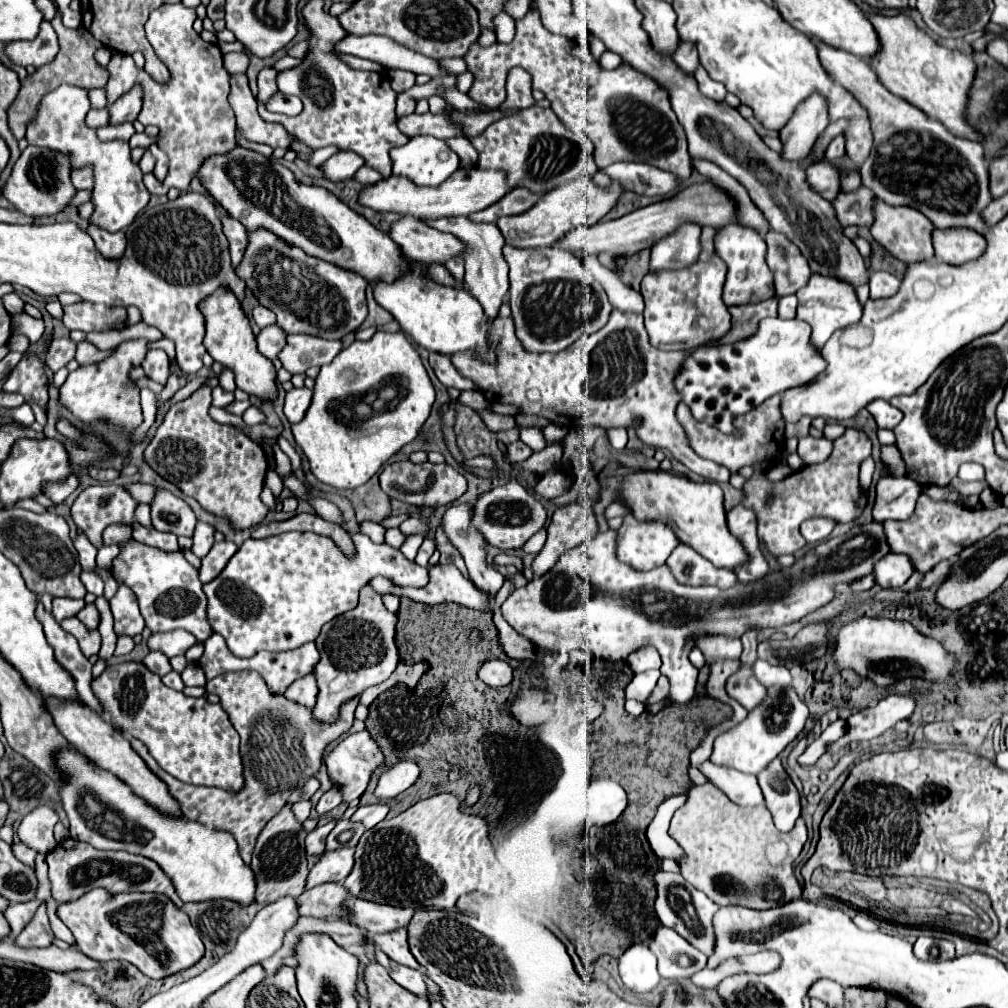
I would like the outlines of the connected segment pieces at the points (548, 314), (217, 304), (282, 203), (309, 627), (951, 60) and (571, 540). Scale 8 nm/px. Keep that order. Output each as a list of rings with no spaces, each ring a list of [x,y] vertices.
[[[503,246],[503,258],[509,264],[509,306],[513,312],[513,322],[517,328],[517,338],[527,352],[561,352],[571,346],[583,334],[593,334],[605,326],[613,306],[609,304],[603,286],[593,278],[593,274],[583,266],[581,258],[573,252],[561,248],[513,248]]]
[[[219,288],[213,292],[213,296],[207,296],[205,302],[199,304],[201,314],[205,316],[205,348],[213,356],[213,360],[221,362],[223,366],[229,366],[235,372],[237,388],[251,396],[259,398],[275,398],[277,396],[277,384],[275,384],[275,366],[271,360],[261,356],[261,352],[255,346],[255,336],[249,326],[249,318],[245,316],[237,296],[229,292],[229,288]]]
[[[235,146],[233,152],[209,156],[209,160],[201,164],[197,176],[227,214],[237,218],[249,232],[259,228],[271,230],[291,246],[325,262],[353,270],[367,282],[393,282],[405,272],[407,262],[389,234],[377,230],[329,190],[297,182],[287,166],[271,162],[271,158],[265,158],[263,154]]]
[[[287,532],[263,540],[245,540],[237,554],[229,560],[227,568],[215,580],[203,586],[209,600],[207,614],[211,628],[225,638],[229,650],[239,658],[249,658],[261,650],[295,650],[301,648],[301,644],[315,642],[323,624],[355,608],[361,586],[373,576],[385,576],[397,586],[423,588],[429,584],[429,570],[407,560],[401,550],[395,550],[387,544],[375,544],[359,532],[351,534],[351,540],[357,544],[357,558],[353,560],[343,556],[333,540],[313,532]]]
[[[869,14],[869,20],[873,28],[877,28],[877,38],[881,40],[881,56],[871,60],[873,70],[881,78],[881,84],[895,96],[901,96],[931,118],[945,124],[949,132],[975,142],[983,140],[983,136],[977,134],[963,118],[969,86],[977,70],[971,56],[937,44],[925,30],[915,24],[909,14]]]
[[[569,504],[565,508],[555,510],[551,524],[547,528],[547,544],[533,562],[535,576],[543,576],[551,566],[555,566],[555,562],[565,550],[575,548],[585,540],[593,540],[595,536],[597,536],[595,516],[581,504]]]

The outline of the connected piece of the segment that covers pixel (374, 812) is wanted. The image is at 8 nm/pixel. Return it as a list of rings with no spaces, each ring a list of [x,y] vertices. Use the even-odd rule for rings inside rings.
[[[387,804],[361,806],[361,808],[351,816],[351,820],[365,824],[365,828],[373,828],[373,826],[377,826],[381,820],[385,820],[387,812],[389,812],[389,806],[387,806]]]

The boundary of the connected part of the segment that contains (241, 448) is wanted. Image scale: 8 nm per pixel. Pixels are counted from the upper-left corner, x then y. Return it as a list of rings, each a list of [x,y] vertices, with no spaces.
[[[201,386],[187,400],[169,408],[145,450],[145,460],[159,476],[173,482],[183,494],[193,496],[207,512],[229,520],[237,530],[251,528],[261,524],[269,512],[259,498],[267,474],[267,456],[261,444],[209,416],[211,390],[211,386]]]

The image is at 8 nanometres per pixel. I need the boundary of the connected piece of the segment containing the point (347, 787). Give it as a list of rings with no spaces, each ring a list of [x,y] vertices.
[[[367,730],[347,736],[325,758],[327,774],[333,786],[341,786],[339,790],[343,792],[345,804],[359,798],[365,792],[371,772],[379,764],[383,764],[383,754]]]

